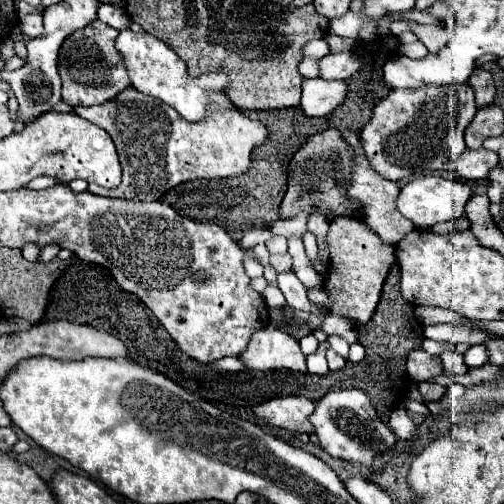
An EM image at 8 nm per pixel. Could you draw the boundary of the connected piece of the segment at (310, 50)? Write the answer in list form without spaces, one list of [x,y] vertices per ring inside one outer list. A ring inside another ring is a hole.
[[[319,38],[319,40],[311,40],[311,42],[305,44],[303,58],[307,58],[307,56],[325,56],[327,52],[329,52],[327,40],[325,38]]]

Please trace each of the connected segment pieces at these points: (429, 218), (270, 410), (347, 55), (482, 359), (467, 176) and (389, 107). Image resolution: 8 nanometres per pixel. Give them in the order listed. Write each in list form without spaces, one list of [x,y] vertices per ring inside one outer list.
[[[419,176],[419,178],[415,178],[403,186],[403,190],[397,198],[397,208],[417,228],[431,228],[437,222],[447,222],[447,220],[459,218],[465,210],[465,204],[471,198],[471,194],[473,194],[473,190],[465,182],[435,178],[435,176]]]
[[[285,396],[285,398],[273,398],[269,402],[263,402],[255,406],[255,414],[269,420],[275,426],[313,434],[313,424],[309,422],[309,416],[313,414],[315,404],[303,396]]]
[[[339,52],[327,54],[319,62],[321,78],[325,80],[345,80],[351,78],[357,68],[361,68],[361,58],[353,58],[353,52]]]
[[[471,346],[463,356],[465,356],[465,364],[471,366],[471,368],[481,366],[481,364],[487,362],[487,354],[485,354],[483,346]]]
[[[465,150],[457,160],[453,160],[453,168],[455,172],[463,178],[463,180],[473,180],[473,182],[479,182],[479,180],[487,180],[487,174],[493,166],[499,164],[499,156],[491,150]]]
[[[471,84],[465,86],[421,86],[417,90],[391,90],[385,100],[379,100],[373,108],[371,120],[361,130],[365,156],[375,172],[385,176],[387,180],[403,180],[423,170],[451,170],[449,146],[457,146],[459,152],[465,150],[463,130],[473,120],[477,108],[473,98]]]

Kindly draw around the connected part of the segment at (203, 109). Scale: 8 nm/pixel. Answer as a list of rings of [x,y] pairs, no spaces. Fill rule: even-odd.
[[[119,30],[115,48],[119,50],[119,54],[125,60],[125,68],[127,68],[131,86],[143,94],[163,100],[189,122],[203,122],[207,118],[207,110],[213,102],[211,96],[223,94],[225,88],[229,86],[229,74],[225,74],[225,70],[221,70],[221,68],[217,68],[213,72],[205,72],[197,78],[189,76],[183,60],[175,58],[175,52],[169,46],[165,46],[165,42],[161,42],[155,36],[149,36],[147,32],[137,34],[133,30]]]

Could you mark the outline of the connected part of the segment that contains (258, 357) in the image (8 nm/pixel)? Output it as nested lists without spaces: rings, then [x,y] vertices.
[[[275,326],[257,330],[239,360],[245,364],[247,370],[287,368],[293,372],[307,372],[299,340]]]

